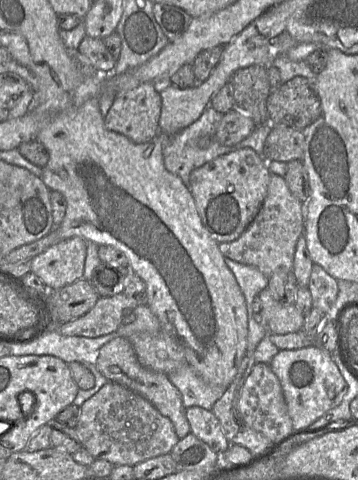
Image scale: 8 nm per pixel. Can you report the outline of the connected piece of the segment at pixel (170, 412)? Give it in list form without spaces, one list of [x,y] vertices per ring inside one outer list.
[[[117,337],[104,344],[99,350],[96,368],[108,382],[122,385],[148,400],[163,416],[170,419],[179,439],[184,438],[191,432],[189,422],[185,416],[186,408],[183,406],[179,390],[164,373],[143,367],[138,362],[135,351],[128,339]]]

